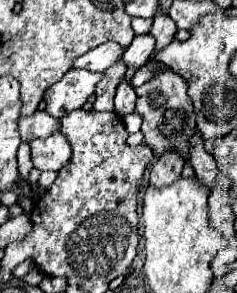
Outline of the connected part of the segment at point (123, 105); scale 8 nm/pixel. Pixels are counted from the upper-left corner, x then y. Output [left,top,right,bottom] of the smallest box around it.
[114,67,136,115]

